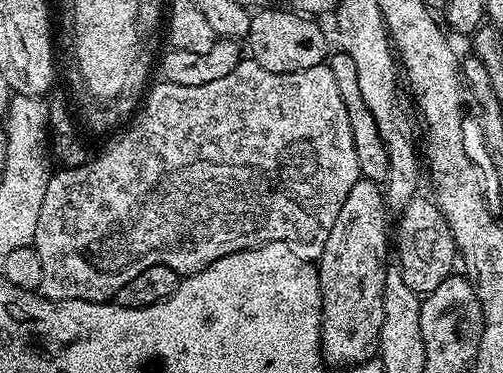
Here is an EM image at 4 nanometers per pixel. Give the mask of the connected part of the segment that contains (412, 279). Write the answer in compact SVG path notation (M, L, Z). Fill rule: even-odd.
M423 197L408 200L407 205L402 207L399 227L393 230L393 250L399 253L397 265L401 276L405 284L409 284L409 288L420 296L431 294L437 284L451 277L457 266L457 251L449 224L445 224L445 216L441 216L434 201L430 197Z

